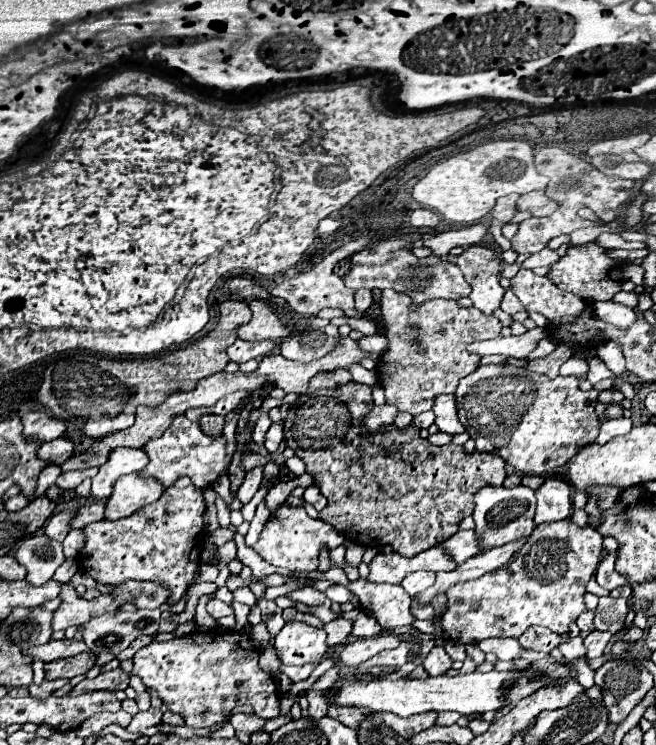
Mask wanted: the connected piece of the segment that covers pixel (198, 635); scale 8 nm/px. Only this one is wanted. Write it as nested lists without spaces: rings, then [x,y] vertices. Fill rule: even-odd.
[[[195,631],[163,643],[149,643],[133,657],[133,675],[153,689],[169,711],[181,715],[187,727],[213,727],[237,705],[251,705],[263,719],[279,715],[279,691],[273,677],[257,665],[259,647],[245,633]]]

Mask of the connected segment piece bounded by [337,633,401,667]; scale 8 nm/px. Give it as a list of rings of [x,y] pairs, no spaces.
[[[387,633],[371,639],[355,639],[343,645],[337,661],[345,667],[357,667],[383,649],[395,649],[399,643],[401,643],[401,635],[387,635]]]

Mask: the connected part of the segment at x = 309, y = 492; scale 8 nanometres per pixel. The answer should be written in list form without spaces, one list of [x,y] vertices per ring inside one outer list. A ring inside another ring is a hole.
[[[311,485],[311,487],[307,487],[307,489],[305,489],[303,499],[305,499],[305,503],[311,503],[317,511],[321,511],[321,509],[325,509],[325,507],[327,507],[327,499],[319,493],[319,489],[317,489],[315,485]]]

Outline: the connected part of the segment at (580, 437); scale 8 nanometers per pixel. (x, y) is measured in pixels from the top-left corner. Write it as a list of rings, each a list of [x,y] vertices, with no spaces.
[[[481,365],[459,381],[455,401],[459,423],[475,441],[475,449],[497,453],[525,475],[543,475],[565,465],[581,445],[595,441],[601,427],[595,413],[599,391],[581,391],[575,377],[549,379],[515,365]]]

